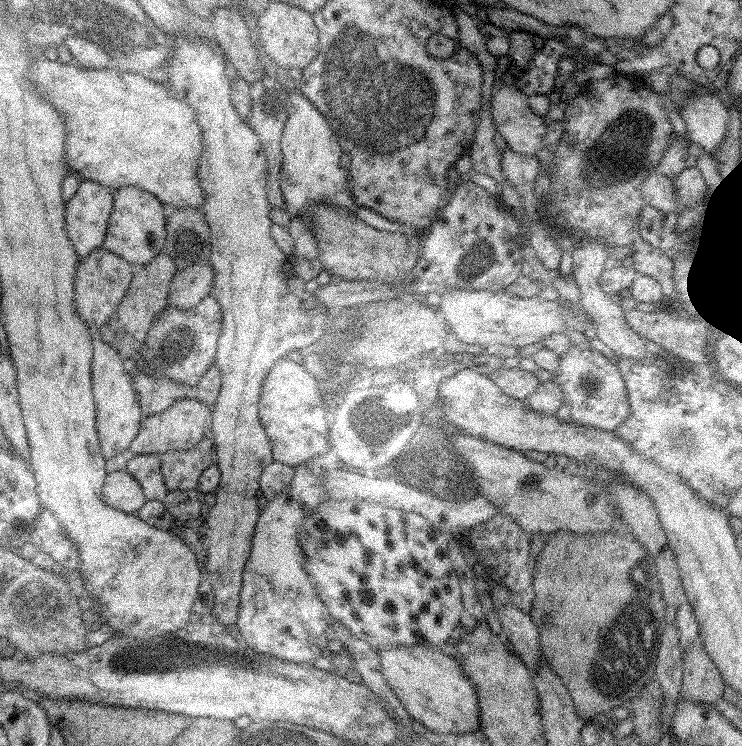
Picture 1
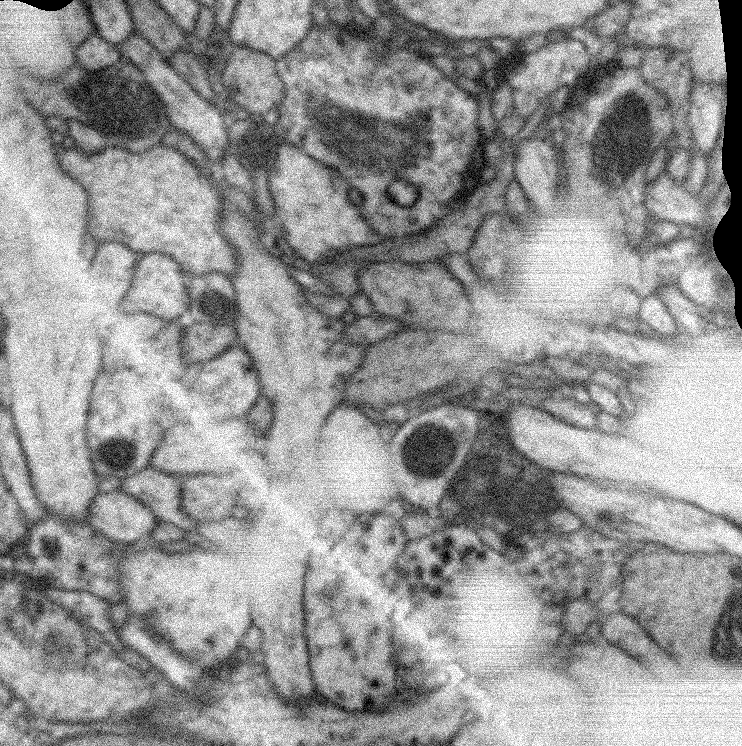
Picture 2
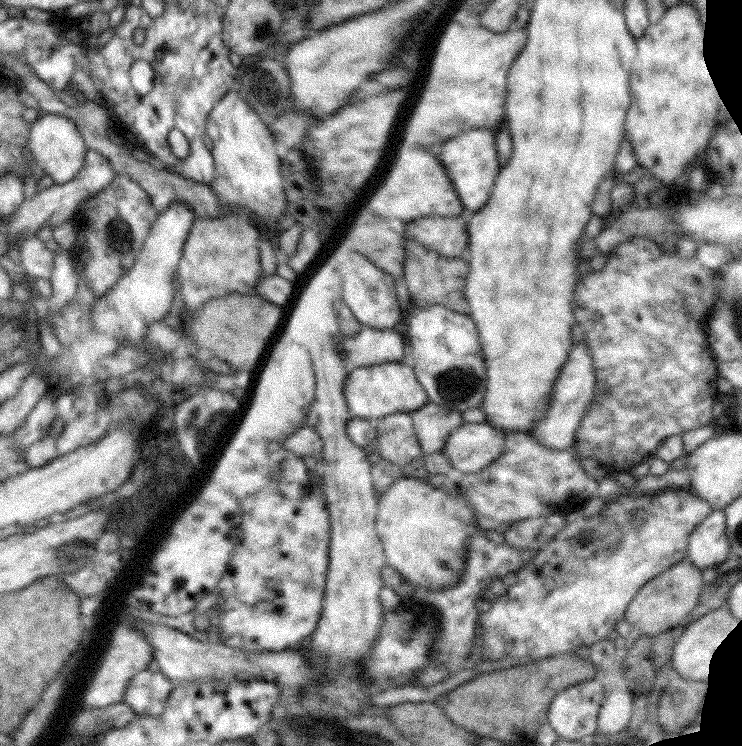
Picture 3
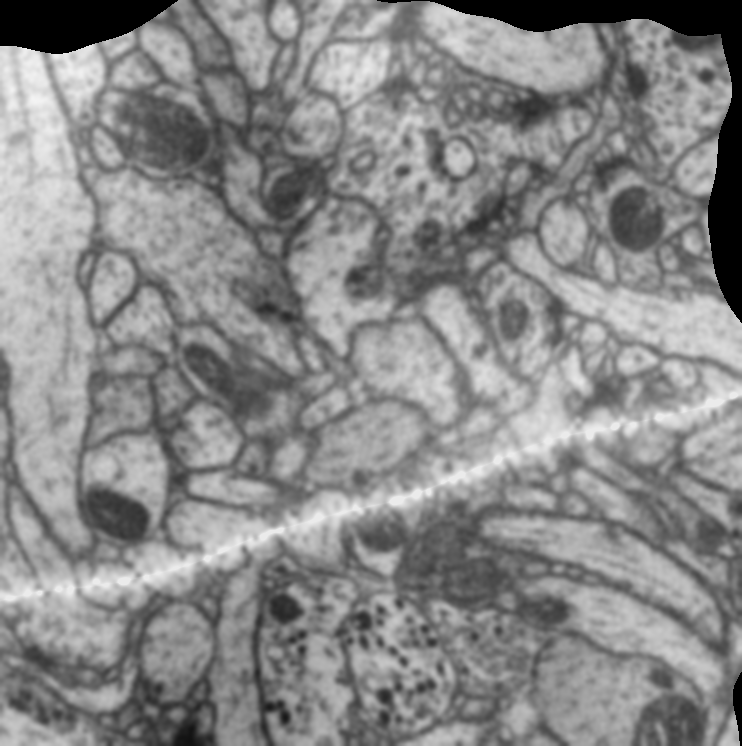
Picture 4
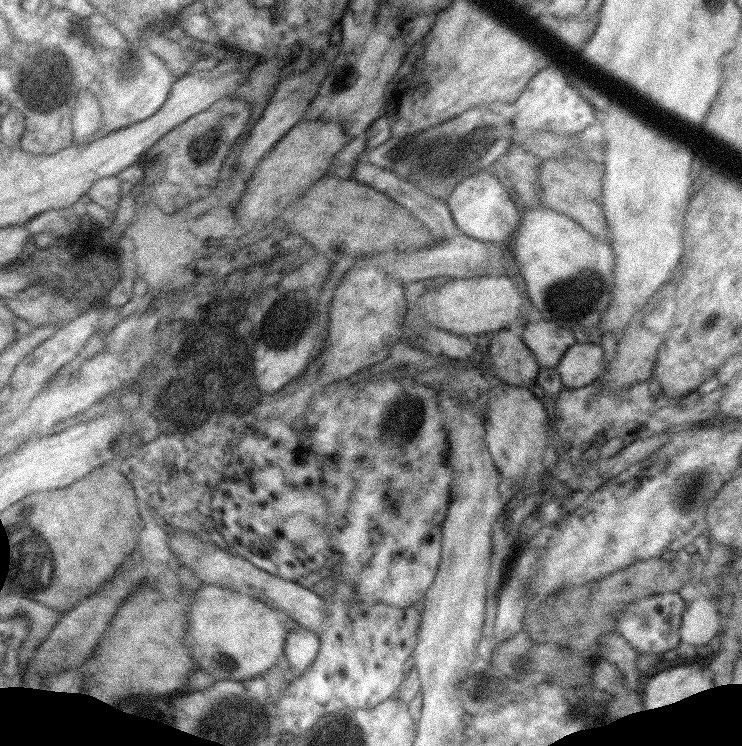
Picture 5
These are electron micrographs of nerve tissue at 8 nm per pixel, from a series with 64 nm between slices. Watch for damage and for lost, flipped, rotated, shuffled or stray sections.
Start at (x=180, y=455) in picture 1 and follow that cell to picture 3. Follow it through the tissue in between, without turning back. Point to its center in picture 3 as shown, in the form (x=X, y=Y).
(x=397, y=436)

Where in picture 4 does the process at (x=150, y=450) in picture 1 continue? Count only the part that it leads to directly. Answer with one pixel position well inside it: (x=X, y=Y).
(x=227, y=532)

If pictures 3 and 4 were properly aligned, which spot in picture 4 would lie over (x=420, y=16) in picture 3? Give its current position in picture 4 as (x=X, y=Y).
(x=201, y=116)

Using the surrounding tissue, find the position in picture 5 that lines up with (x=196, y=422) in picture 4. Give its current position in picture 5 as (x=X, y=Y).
(x=492, y=193)

